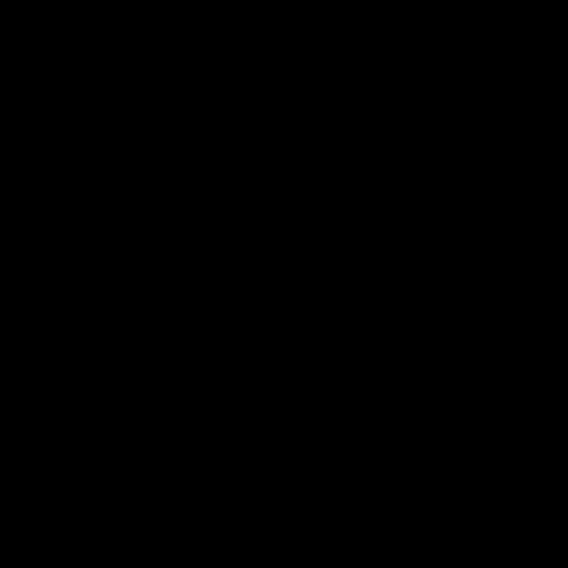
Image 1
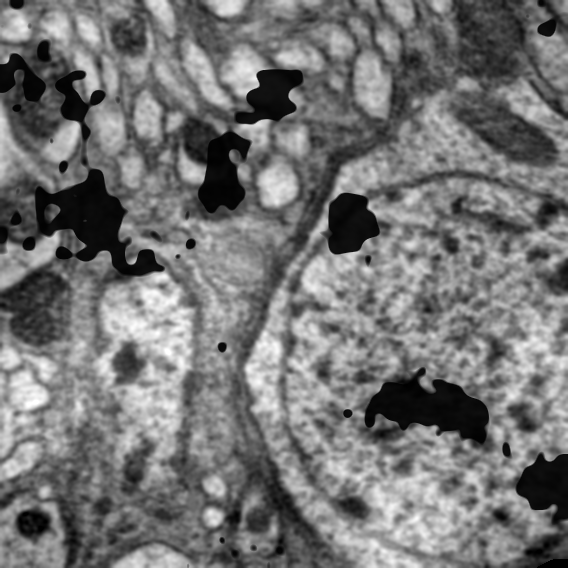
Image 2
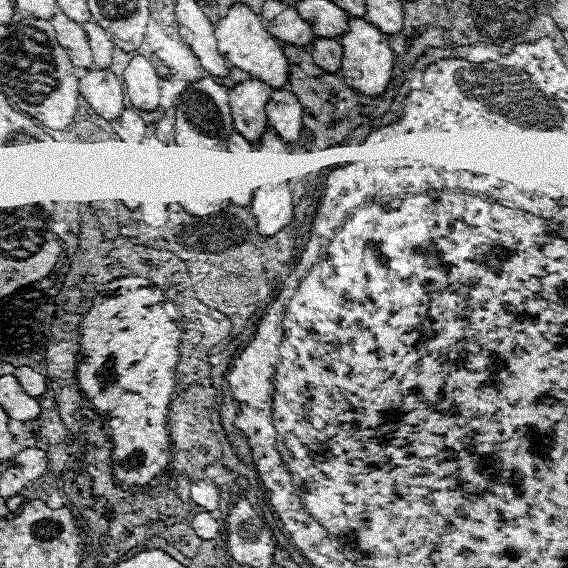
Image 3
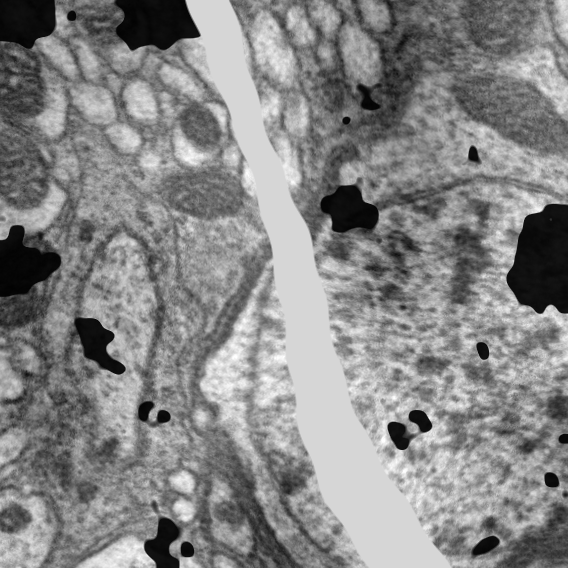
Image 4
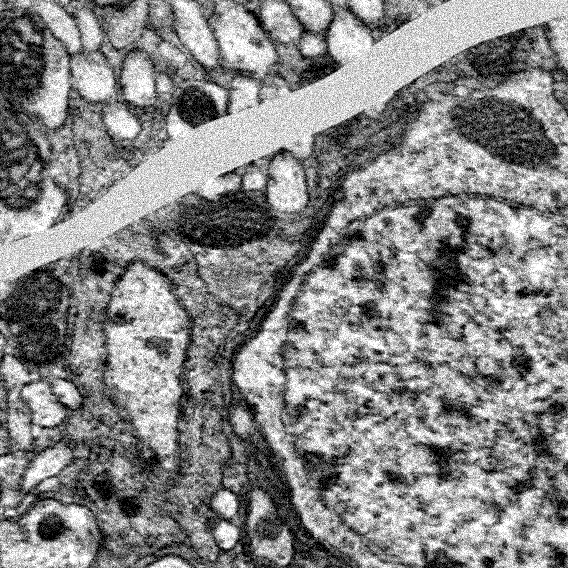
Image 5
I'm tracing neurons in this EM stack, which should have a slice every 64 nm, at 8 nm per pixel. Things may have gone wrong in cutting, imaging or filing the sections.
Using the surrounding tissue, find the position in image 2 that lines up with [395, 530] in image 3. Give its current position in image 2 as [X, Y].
[396, 494]

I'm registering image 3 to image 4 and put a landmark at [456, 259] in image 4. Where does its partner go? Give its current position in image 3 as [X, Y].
[420, 280]

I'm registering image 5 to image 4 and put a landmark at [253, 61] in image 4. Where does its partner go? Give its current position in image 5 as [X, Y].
[221, 59]

